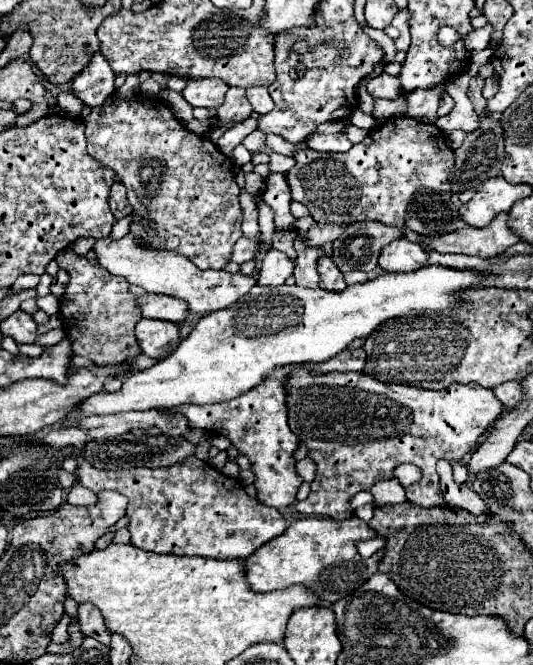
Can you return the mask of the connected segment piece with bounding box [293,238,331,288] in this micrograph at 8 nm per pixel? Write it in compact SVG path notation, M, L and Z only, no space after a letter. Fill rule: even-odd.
M301 238L295 240L295 250L297 250L297 270L295 270L295 284L305 286L305 288L317 288L319 284L319 274L317 274L317 260L323 252L329 254L331 244L319 246L319 248L307 248Z

